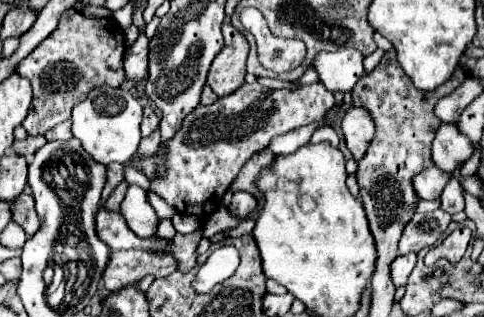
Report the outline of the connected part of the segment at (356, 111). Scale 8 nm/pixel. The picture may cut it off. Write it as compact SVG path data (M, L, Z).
M349 106L341 118L341 132L353 158L359 162L373 140L373 122L365 108Z

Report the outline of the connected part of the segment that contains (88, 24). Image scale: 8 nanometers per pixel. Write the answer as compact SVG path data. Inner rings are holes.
M79 10L63 12L59 26L49 38L45 38L27 58L23 58L17 66L17 72L31 80L33 84L33 102L27 118L23 120L23 128L27 134L45 134L55 124L71 118L71 110L77 102L81 102L91 88L95 86L119 86L125 80L123 70L123 54L125 54L125 36L123 28L113 18L85 18Z

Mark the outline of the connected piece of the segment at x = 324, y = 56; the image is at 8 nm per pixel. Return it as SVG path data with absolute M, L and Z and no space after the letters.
M341 48L335 52L319 52L313 58L313 68L319 74L319 82L331 92L353 90L363 72L363 54L355 48Z

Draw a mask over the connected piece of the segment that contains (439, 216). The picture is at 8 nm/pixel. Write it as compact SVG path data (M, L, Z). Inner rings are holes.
M441 208L427 214L417 212L403 230L403 236L399 240L399 254L419 252L421 248L433 246L447 230L449 222L451 222L451 216Z

